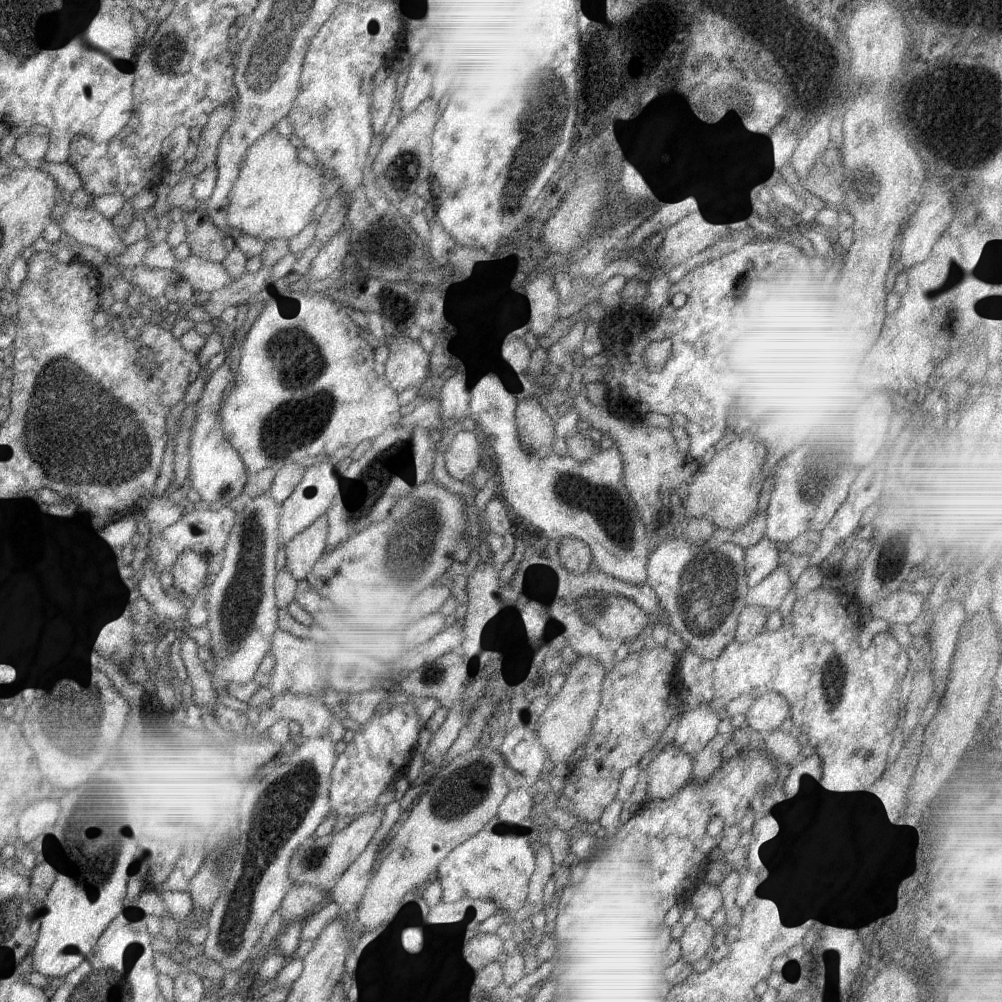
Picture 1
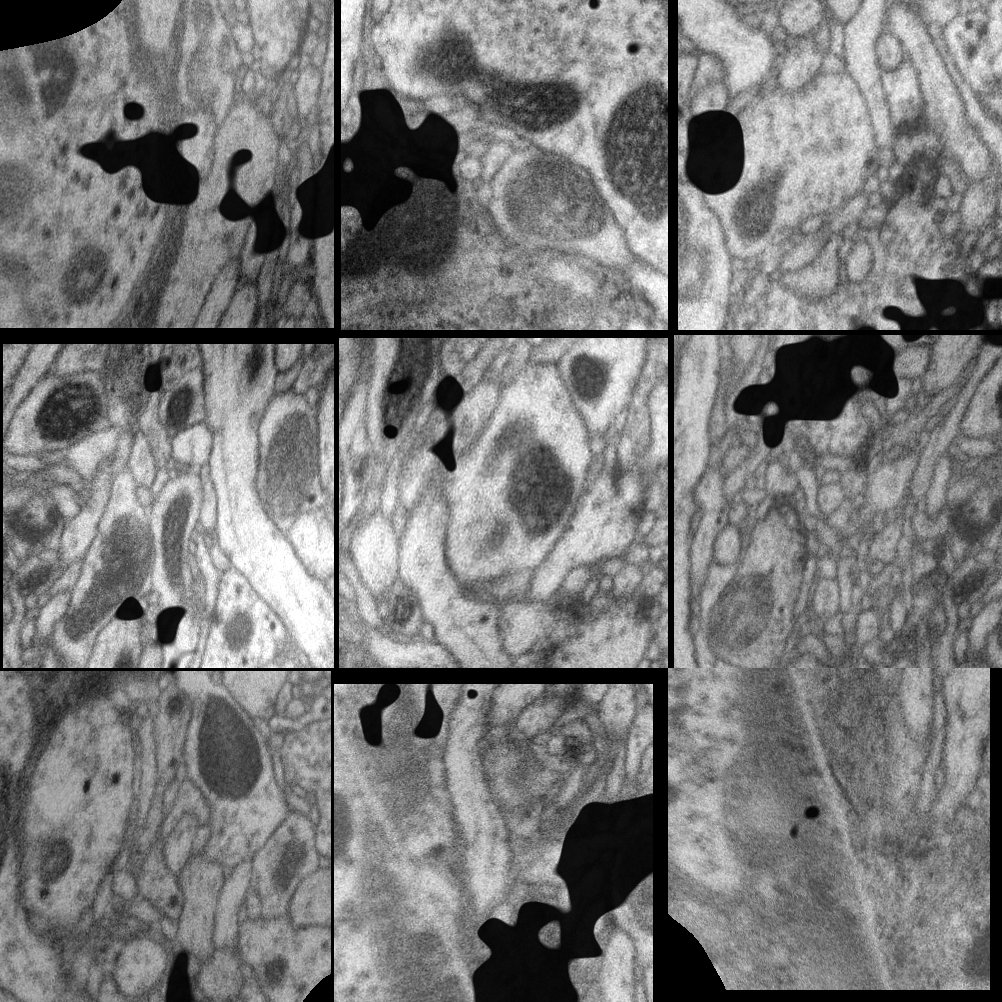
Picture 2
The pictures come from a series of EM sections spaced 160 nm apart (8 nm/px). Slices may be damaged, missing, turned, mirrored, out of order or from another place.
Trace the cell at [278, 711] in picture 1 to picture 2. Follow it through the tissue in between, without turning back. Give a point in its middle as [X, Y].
[143, 465]

